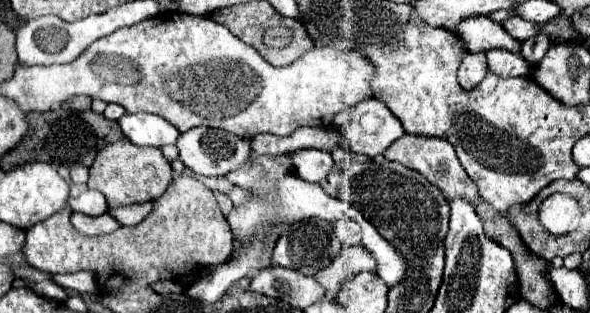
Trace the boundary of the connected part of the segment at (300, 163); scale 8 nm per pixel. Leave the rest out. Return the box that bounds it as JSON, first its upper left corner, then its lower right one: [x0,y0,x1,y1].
[290,149,334,183]

